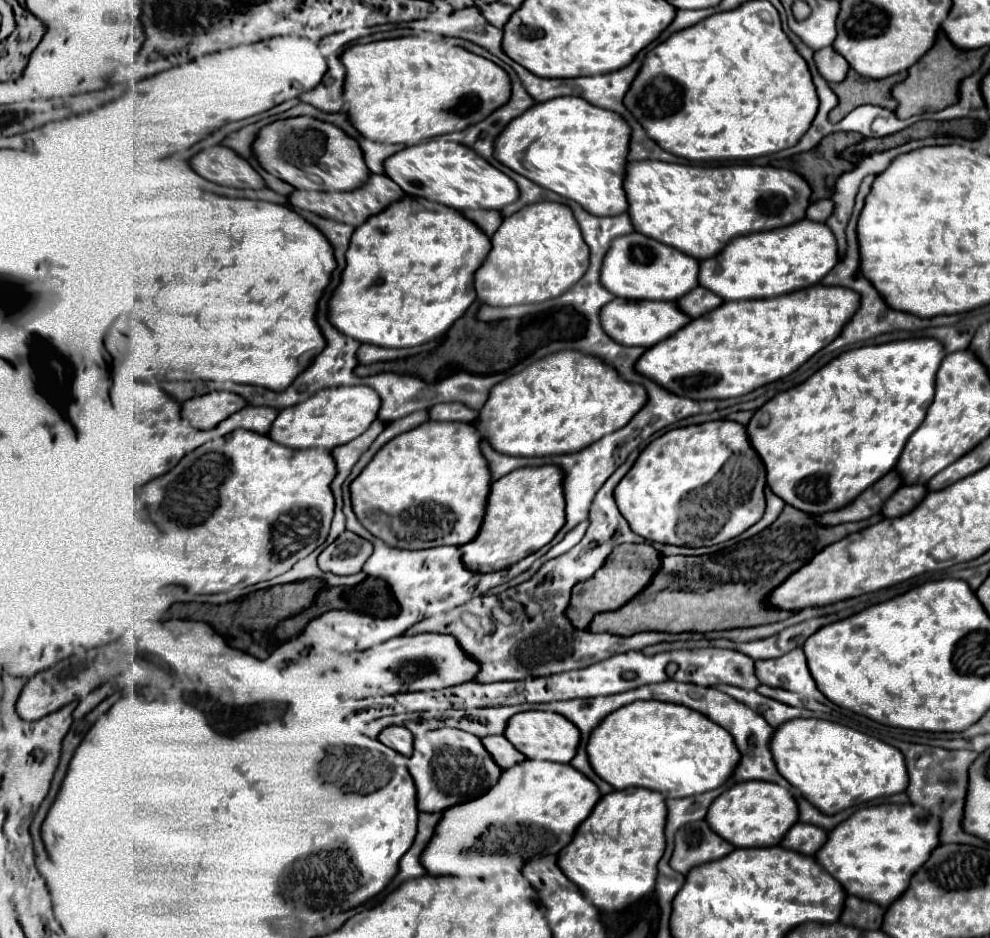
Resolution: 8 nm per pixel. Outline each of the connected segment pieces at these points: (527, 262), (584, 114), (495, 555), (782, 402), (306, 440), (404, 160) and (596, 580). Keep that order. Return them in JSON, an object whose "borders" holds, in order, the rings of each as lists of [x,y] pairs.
{"borders":[[[[531,203],[511,217],[491,237],[491,251],[475,271],[477,301],[491,307],[541,303],[571,289],[589,267],[589,247],[581,243],[579,225],[567,205]]],[[[557,97],[545,103],[535,103],[523,115],[511,119],[493,143],[493,157],[511,171],[537,183],[539,187],[579,203],[587,213],[617,215],[627,211],[623,175],[627,163],[625,157],[629,147],[629,133],[629,125],[617,113],[593,107],[581,97]]],[[[555,465],[523,467],[493,481],[487,497],[485,517],[477,537],[463,547],[461,559],[469,571],[495,573],[503,571],[527,555],[539,551],[565,525],[565,501],[563,501],[563,473]]],[[[933,337],[867,345],[835,357],[805,383],[791,387],[761,409],[749,421],[749,437],[767,467],[769,487],[789,505],[805,513],[823,515],[837,511],[889,473],[913,431],[923,423],[935,397],[935,373],[945,357],[945,347]]],[[[333,387],[317,391],[307,401],[287,407],[275,419],[269,437],[289,449],[325,449],[331,451],[339,445],[359,437],[369,423],[377,417],[379,397],[369,387]]],[[[441,139],[425,141],[395,153],[385,161],[385,175],[411,197],[423,197],[457,211],[501,209],[519,197],[517,185],[505,173],[485,159],[479,159],[471,149]]],[[[649,543],[619,545],[617,549],[613,549],[613,553],[605,561],[605,565],[589,581],[581,581],[573,587],[567,617],[571,619],[571,623],[577,629],[589,629],[589,625],[597,613],[615,611],[615,609],[623,607],[627,601],[631,601],[637,593],[641,593],[653,581],[659,567],[661,567],[661,553],[653,545],[649,545]]]]}

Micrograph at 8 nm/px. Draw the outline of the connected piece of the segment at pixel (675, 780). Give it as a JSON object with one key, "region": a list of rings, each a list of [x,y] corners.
{"region":[[[635,701],[617,709],[615,713],[609,713],[589,735],[587,755],[593,771],[613,789],[645,787],[665,793],[667,799],[701,795],[705,791],[717,789],[727,781],[739,761],[739,751],[733,743],[733,737],[723,727],[717,727],[717,723],[709,721],[697,711],[691,711],[689,707],[659,701]]]}

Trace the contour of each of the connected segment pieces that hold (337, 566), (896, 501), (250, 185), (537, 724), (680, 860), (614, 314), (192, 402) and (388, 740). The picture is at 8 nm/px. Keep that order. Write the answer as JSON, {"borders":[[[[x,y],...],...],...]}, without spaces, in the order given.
{"borders":[[[[343,531],[319,555],[319,569],[335,575],[355,575],[363,569],[371,553],[373,553],[373,545],[367,539],[351,531]]],[[[901,485],[893,497],[883,505],[883,515],[885,517],[901,517],[909,513],[917,503],[923,501],[927,495],[927,485]]],[[[215,145],[209,149],[203,149],[189,161],[191,169],[205,177],[207,181],[237,187],[237,189],[263,189],[263,179],[257,175],[257,171],[241,159],[235,151]]],[[[525,711],[517,713],[507,721],[505,733],[513,747],[521,751],[527,759],[541,759],[541,761],[555,761],[555,763],[569,763],[577,753],[579,733],[571,721],[565,721],[559,713],[549,711]]],[[[695,821],[675,833],[675,847],[669,865],[677,873],[687,873],[691,867],[721,859],[733,851],[733,845],[721,839],[707,821]]],[[[613,299],[601,309],[601,327],[617,343],[625,347],[653,347],[655,343],[667,339],[671,333],[687,325],[689,317],[681,317],[673,309],[673,301],[625,301]]],[[[211,391],[181,403],[181,417],[193,429],[213,429],[223,419],[245,407],[245,399],[229,391]]],[[[385,727],[379,733],[379,741],[391,749],[395,749],[397,753],[409,757],[413,753],[413,735],[409,729],[405,727]]]]}

